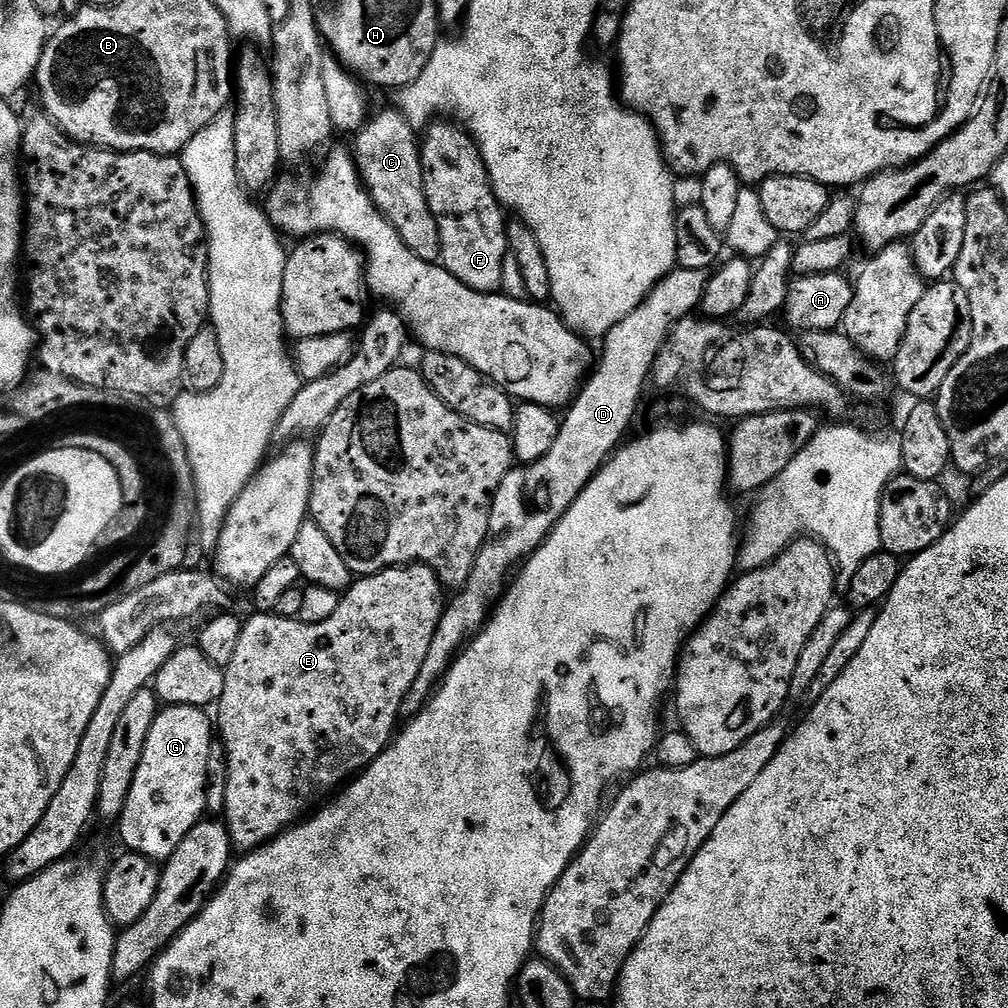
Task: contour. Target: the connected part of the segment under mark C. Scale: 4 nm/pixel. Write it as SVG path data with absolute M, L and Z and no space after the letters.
M395 107L385 112L369 115L364 127L355 133L356 148L354 159L360 178L364 181L370 198L384 213L384 217L398 230L402 242L410 246L410 250L418 258L431 264L440 260L442 238L438 234L438 222L434 214L430 214L430 206L426 202L424 183L422 182L422 162L420 161L420 145L417 129Z

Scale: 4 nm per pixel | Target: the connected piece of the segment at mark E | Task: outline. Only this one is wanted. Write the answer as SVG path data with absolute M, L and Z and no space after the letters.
M410 564L403 568L387 568L376 573L375 576L359 577L352 587L341 595L338 610L334 610L334 614L330 614L326 622L304 624L299 618L287 620L275 614L252 614L249 620L243 621L244 629L238 638L238 650L234 650L234 658L230 658L228 667L224 669L222 698L214 708L214 728L218 733L219 743L224 745L228 764L222 819L228 825L228 833L233 845L241 853L247 854L253 848L260 848L276 836L283 834L309 811L307 808L311 804L319 805L321 803L319 800L327 792L335 793L341 785L363 772L392 743L398 728L396 719L401 719L406 694L410 686L414 686L414 678L418 678L422 670L422 662L426 662L430 642L434 642L438 622L446 607L444 595L446 595L445 589L432 568L427 568L424 564Z

